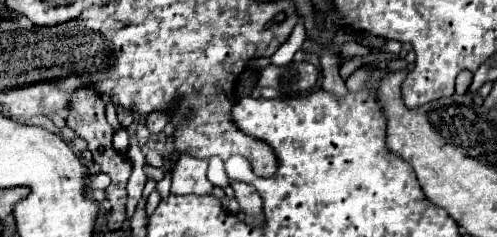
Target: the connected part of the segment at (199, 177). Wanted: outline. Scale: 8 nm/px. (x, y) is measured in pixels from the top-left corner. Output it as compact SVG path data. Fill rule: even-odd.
M182 154L172 168L172 194L212 194L212 184L206 178L208 162L190 154Z

